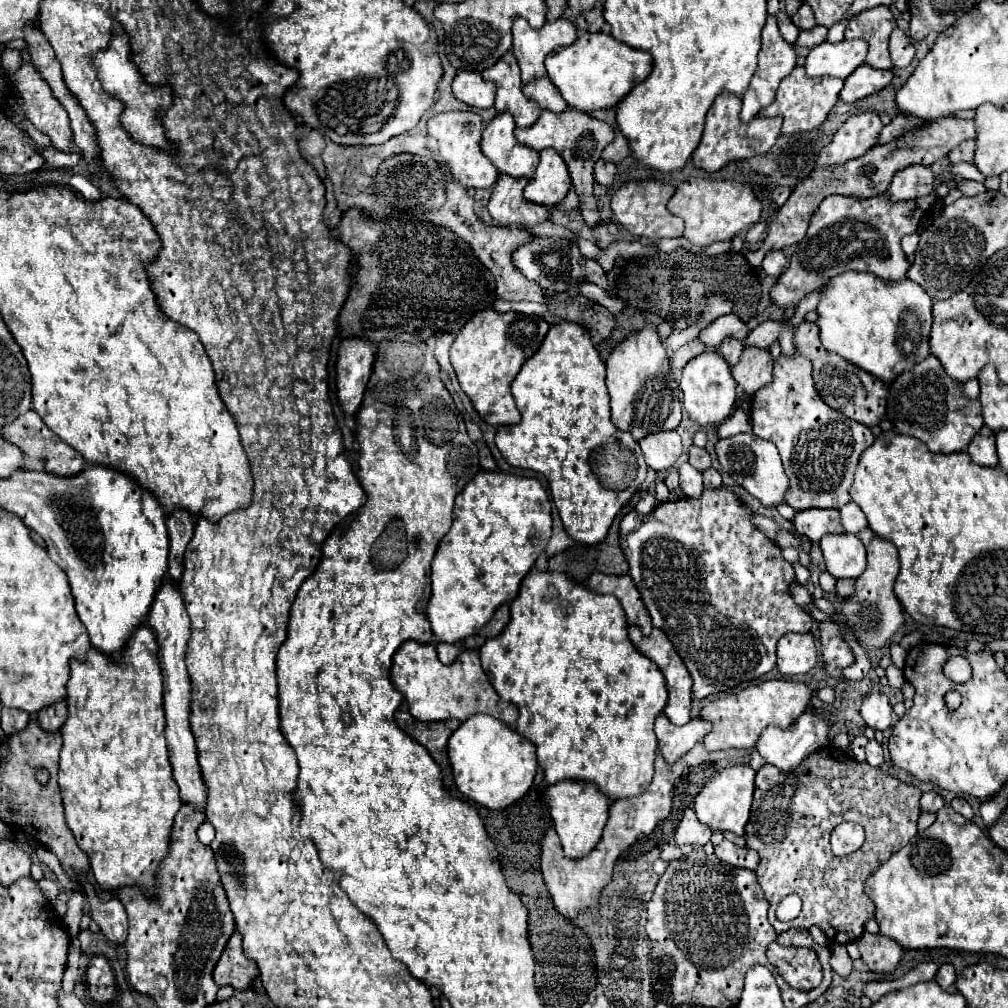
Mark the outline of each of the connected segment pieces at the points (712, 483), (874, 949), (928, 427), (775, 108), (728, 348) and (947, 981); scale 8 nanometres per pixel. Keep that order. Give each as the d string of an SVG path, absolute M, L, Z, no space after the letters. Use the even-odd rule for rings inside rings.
M707 468L703 472L705 478L705 488L719 488L721 486L721 474L715 468Z
M863 934L857 940L859 952L863 962L869 966L869 970L877 974L893 972L899 966L903 948L897 942L891 942L891 938L883 938L881 934Z
M931 354L919 362L915 370L901 374L889 388L887 396L887 418L895 424L901 434L915 436L937 454L961 452L969 446L973 436L981 430L981 406L979 406L979 384L977 380L957 384L947 378L941 362Z
M797 66L797 68L793 68L793 72L787 78L783 78L773 104L763 108L759 112L759 118L781 116L783 118L781 134L797 134L797 132L815 130L827 120L827 114L837 104L841 88L843 88L843 80L839 80L839 78L807 78L805 70L801 66Z
M731 338L731 340L723 342L723 346L719 348L719 354L721 354L721 356L727 360L727 364L733 368L733 366L739 362L741 354L743 354L743 344L741 344L741 340Z
M943 964L943 966L937 970L935 982L937 982L939 986L943 986L945 992L953 992L953 990L955 990L955 968L953 968L951 964Z

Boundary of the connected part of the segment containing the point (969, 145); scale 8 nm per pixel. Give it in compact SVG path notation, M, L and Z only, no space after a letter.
M963 142L963 146L957 146L957 148L949 154L949 162L951 162L951 164L973 162L973 160L975 160L975 142Z

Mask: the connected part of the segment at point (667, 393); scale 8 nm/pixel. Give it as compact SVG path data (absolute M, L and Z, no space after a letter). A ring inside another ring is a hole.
M645 326L641 332L627 336L617 348L611 352L607 360L607 390L611 396L611 420L623 430L631 432L635 440L645 438L647 434L657 434L661 430L675 430L681 422L681 390L679 380L671 374L671 366L667 366L667 350L659 340L655 326Z

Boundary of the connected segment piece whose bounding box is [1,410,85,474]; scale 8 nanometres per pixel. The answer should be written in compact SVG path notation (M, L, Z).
M29 410L27 414L19 416L15 422L7 424L3 430L3 438L7 438L11 444L19 446L27 454L27 470L47 470L53 474L77 474L85 466L85 458L71 446L67 446L53 430L45 426L41 416L35 410Z

